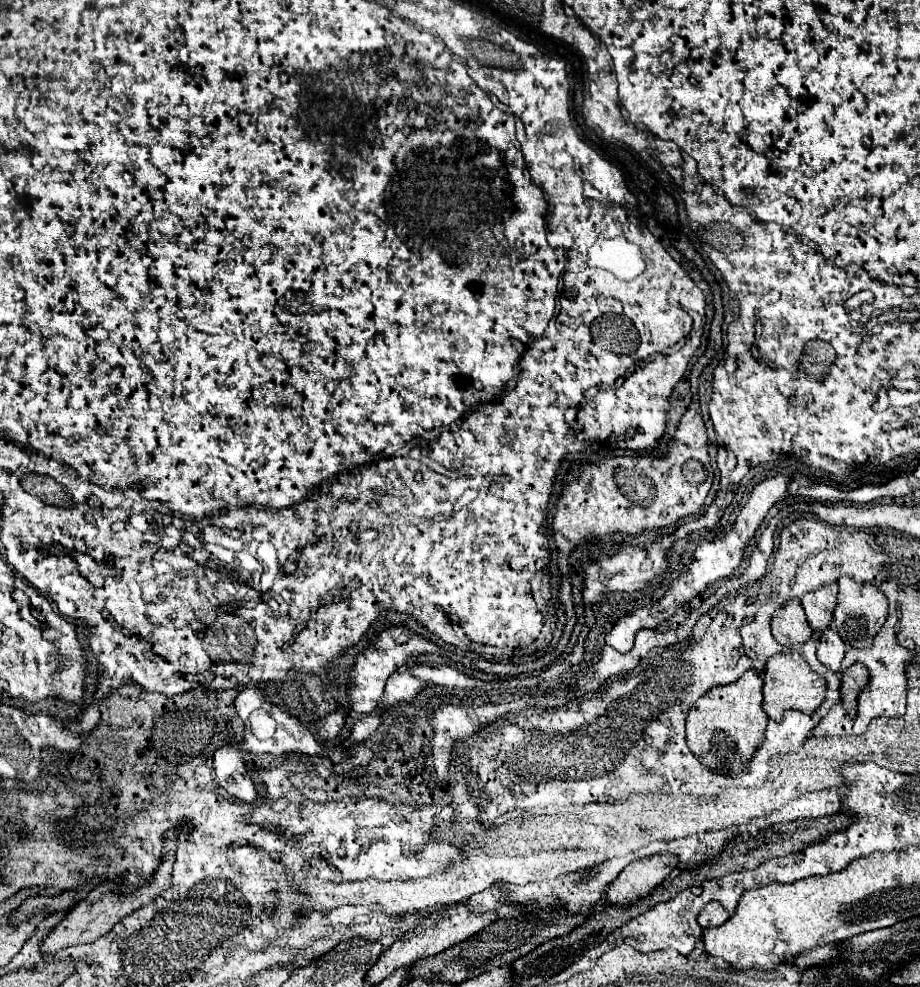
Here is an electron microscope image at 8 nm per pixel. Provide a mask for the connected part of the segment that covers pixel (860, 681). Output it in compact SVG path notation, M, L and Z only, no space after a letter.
M853 664L849 666L843 676L841 676L841 702L843 708L847 710L847 714L855 714L857 708L857 696L861 692L861 688L867 684L869 672L863 664Z

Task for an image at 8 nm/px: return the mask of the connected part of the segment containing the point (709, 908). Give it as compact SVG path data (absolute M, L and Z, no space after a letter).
M709 902L709 904L701 910L697 922L699 922L703 928L711 928L711 926L723 924L727 918L729 918L729 914L727 914L727 910L725 910L719 902Z

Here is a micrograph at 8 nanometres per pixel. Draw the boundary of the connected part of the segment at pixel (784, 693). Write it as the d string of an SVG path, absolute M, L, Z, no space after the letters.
M775 654L767 660L767 666L763 670L763 710L771 720L783 720L783 712L787 710L811 714L821 706L823 696L825 680L815 674L799 654Z

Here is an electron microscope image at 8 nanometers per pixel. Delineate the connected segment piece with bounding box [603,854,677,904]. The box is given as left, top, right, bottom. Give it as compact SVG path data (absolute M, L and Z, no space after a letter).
M671 854L651 856L631 862L603 892L605 904L631 904L651 894L675 868Z

